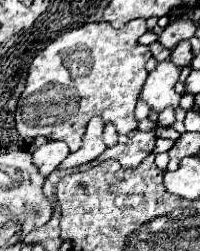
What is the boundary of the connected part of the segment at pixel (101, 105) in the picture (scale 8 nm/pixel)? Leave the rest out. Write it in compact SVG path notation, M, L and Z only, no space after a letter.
M132 20L124 28L116 30L108 22L92 22L86 26L80 26L76 30L64 32L60 38L50 42L34 60L30 66L26 88L20 96L18 108L16 108L16 130L22 138L38 138L44 136L48 140L64 140L70 148L70 152L76 152L82 146L84 126L90 118L100 116L104 122L114 124L118 134L128 134L138 128L138 122L134 118L134 106L138 100L138 94L142 92L144 80L148 76L144 64L150 58L150 48L138 44L138 38L148 32L146 20Z

